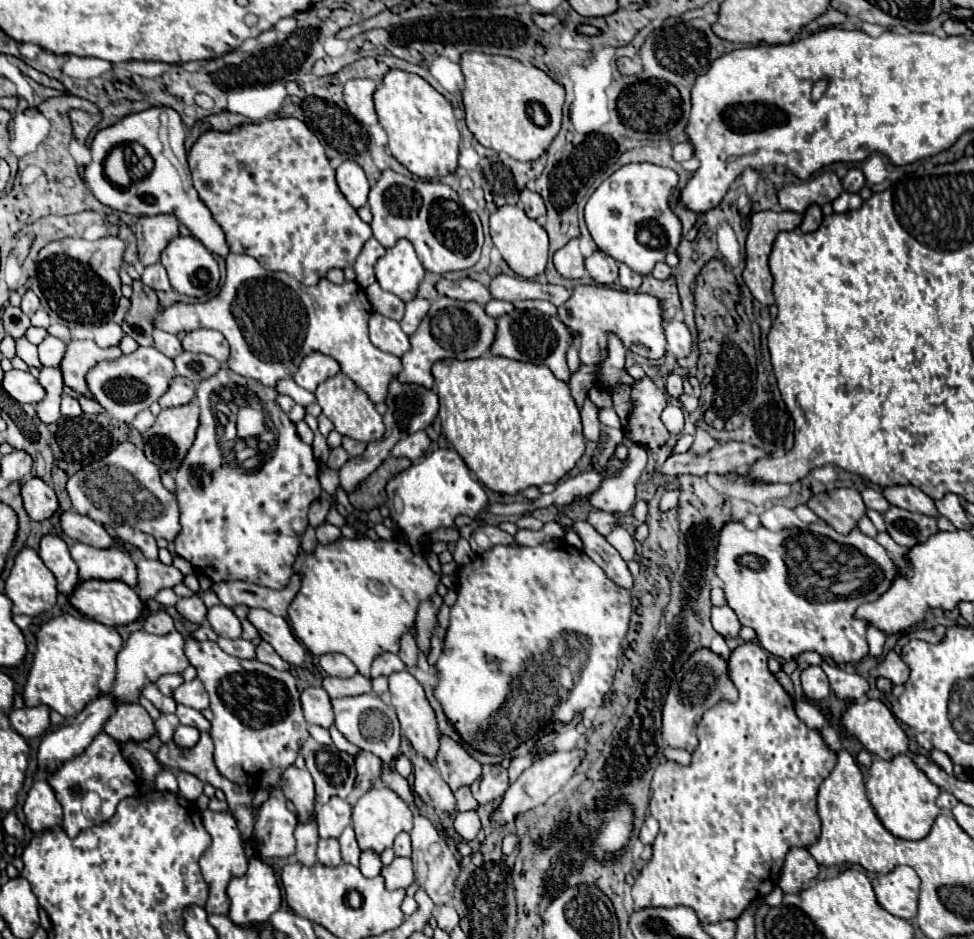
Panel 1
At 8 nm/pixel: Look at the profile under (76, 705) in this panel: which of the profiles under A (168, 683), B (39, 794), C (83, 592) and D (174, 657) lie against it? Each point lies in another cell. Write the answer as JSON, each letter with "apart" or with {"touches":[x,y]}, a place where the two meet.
{"A":"apart","B":"apart","C":{"touches":[98,621]},"D":{"touches":[116,664]}}

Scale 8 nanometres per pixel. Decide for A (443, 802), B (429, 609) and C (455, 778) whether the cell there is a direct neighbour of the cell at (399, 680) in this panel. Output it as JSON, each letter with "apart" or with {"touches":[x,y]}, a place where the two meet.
{"A":{"touches":[423,756]},"B":"apart","C":{"touches":[438,746]}}

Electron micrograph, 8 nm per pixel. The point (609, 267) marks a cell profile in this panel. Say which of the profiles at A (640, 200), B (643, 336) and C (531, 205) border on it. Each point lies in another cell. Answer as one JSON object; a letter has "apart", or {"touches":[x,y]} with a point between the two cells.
{"A":{"touches":[608,254]},"B":{"touches":[604,284]},"C":"apart"}

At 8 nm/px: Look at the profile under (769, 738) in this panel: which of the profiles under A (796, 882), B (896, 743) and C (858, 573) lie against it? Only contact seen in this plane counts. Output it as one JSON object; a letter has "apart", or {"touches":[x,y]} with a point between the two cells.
{"A":{"touches":[784,860]},"B":{"touches":[825,742]},"C":{"touches":[762,647]}}

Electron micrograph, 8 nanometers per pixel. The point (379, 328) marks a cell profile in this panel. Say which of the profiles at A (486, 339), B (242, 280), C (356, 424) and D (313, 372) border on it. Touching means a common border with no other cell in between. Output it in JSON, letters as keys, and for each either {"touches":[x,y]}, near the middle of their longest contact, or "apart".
{"A":{"touches":[409,350]},"B":{"touches":[375,345]},"C":"apart","D":"apart"}

